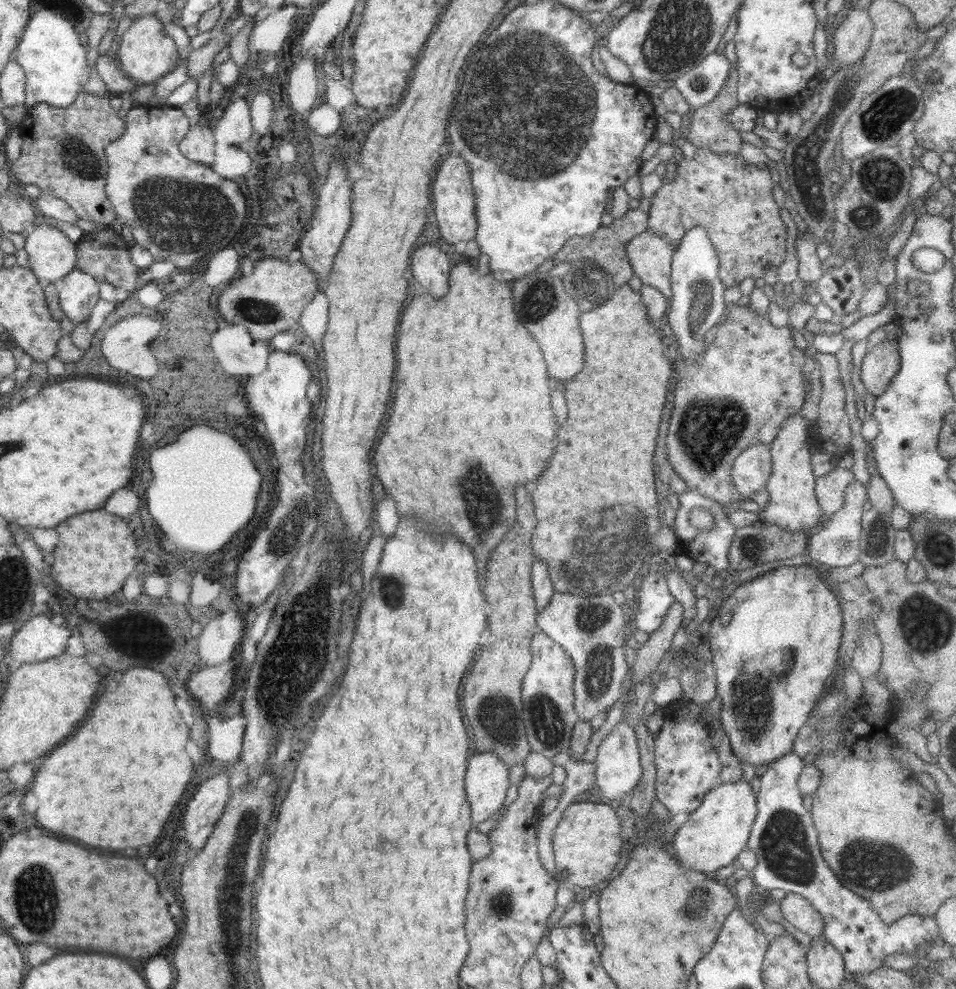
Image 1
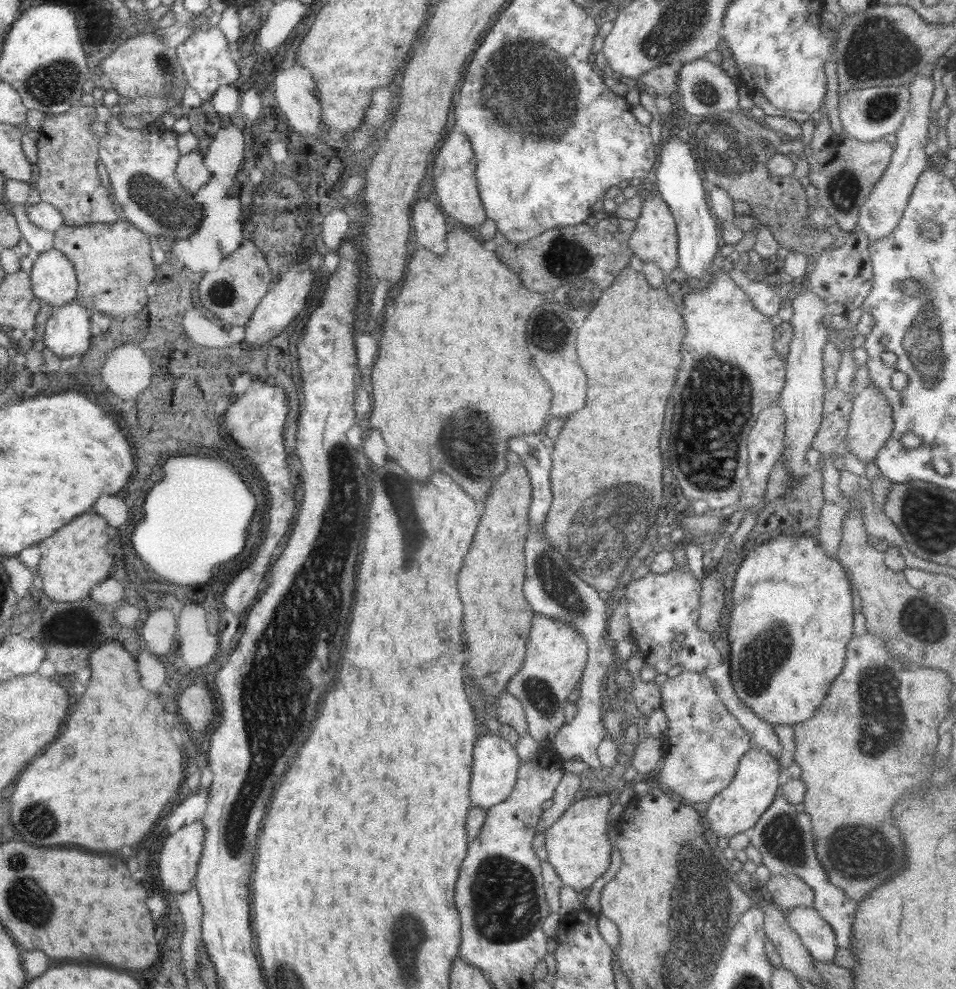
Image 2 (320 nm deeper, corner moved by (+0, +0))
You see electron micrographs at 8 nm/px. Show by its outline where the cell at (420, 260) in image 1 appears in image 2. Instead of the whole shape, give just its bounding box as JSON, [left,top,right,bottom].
[411,199,448,256]

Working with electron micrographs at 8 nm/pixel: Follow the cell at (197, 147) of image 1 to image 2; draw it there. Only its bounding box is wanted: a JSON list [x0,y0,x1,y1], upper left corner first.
[175,148,211,193]

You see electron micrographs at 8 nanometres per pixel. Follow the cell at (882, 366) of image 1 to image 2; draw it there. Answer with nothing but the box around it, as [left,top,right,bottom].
[844,382,893,465]

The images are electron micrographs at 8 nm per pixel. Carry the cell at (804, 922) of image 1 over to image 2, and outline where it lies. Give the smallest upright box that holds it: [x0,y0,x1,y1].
[761,873,815,908]

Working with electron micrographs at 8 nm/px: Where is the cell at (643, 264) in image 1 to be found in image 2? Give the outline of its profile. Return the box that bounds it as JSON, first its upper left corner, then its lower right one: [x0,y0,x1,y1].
[629,186,678,279]

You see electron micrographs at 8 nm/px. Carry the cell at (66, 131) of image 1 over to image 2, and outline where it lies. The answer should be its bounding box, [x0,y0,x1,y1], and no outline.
[34,104,120,226]

